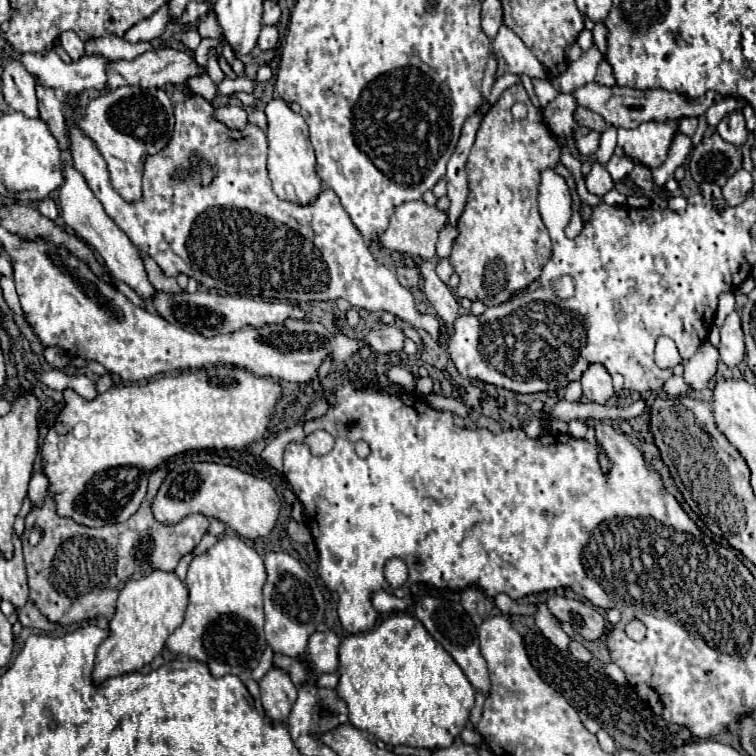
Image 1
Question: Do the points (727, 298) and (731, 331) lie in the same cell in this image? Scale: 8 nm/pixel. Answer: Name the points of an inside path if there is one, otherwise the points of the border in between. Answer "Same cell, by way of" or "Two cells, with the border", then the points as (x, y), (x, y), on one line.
Two cells, with the border (720, 328), (723, 326), (723, 323), (725, 322), (727, 315), (736, 310)

